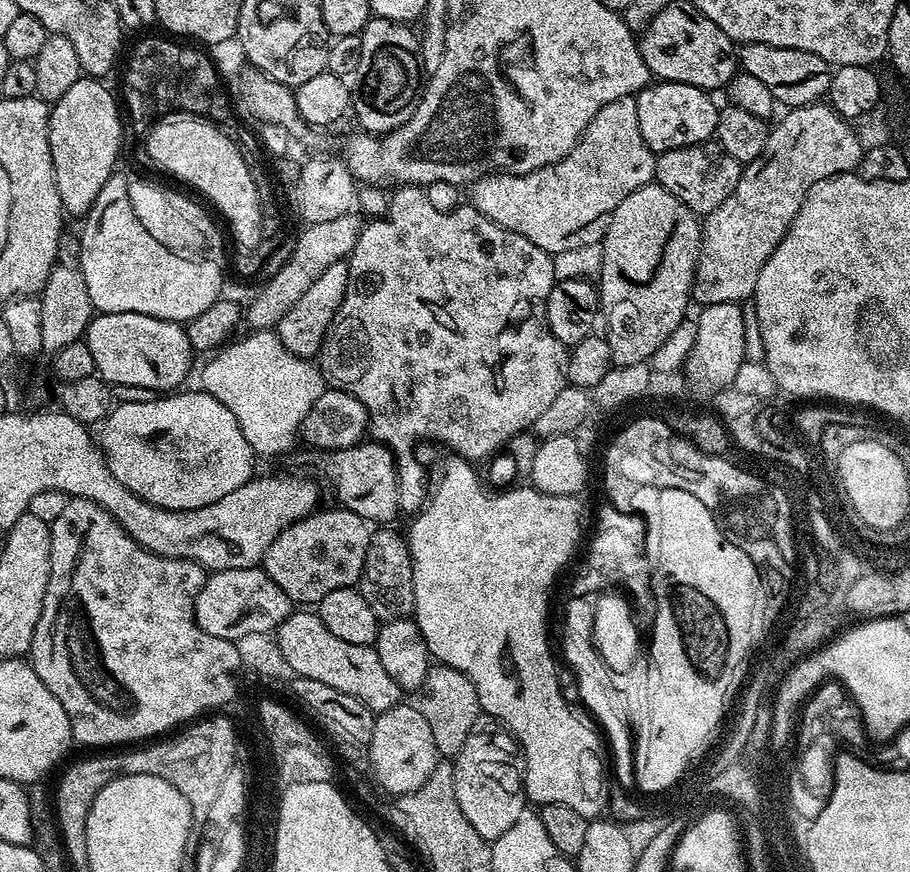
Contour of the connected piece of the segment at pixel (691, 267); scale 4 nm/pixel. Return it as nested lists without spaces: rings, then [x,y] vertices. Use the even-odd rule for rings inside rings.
[[[655,182],[638,186],[634,194],[626,194],[608,217],[606,234],[598,248],[601,260],[598,275],[599,311],[608,327],[606,339],[613,365],[645,363],[668,336],[689,315],[691,290],[696,278],[696,260],[700,256],[701,221],[670,190]]]

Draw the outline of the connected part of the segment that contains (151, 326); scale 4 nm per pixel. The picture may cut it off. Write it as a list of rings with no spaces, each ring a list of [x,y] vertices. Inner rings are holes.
[[[102,312],[88,324],[86,343],[94,358],[95,375],[109,386],[146,386],[157,394],[176,390],[192,368],[194,353],[185,325],[175,320],[133,312]]]

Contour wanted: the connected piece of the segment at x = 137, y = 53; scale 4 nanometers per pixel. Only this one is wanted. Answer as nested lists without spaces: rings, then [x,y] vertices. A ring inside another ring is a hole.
[[[148,36],[138,41],[128,56],[128,65],[124,68],[124,100],[122,96],[127,119],[129,116],[133,126],[141,130],[151,128],[171,112],[199,116],[209,122],[224,122],[220,120],[228,116],[228,92],[220,81],[215,62],[206,53],[199,52],[204,51],[199,47],[172,38],[164,39],[168,40]]]

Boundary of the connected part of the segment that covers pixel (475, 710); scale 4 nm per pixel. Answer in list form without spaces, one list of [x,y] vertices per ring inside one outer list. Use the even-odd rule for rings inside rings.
[[[436,662],[429,667],[426,678],[418,690],[419,696],[418,707],[422,718],[426,718],[430,726],[430,734],[434,734],[434,746],[437,753],[444,758],[455,758],[460,753],[460,748],[466,742],[466,738],[477,727],[476,719],[482,716],[474,682],[470,682],[466,674]]]

